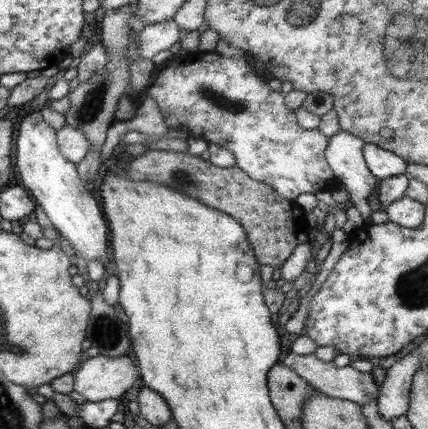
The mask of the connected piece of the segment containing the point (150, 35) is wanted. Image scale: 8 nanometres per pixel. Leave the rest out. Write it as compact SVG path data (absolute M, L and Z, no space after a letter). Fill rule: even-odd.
M173 20L146 26L138 35L138 49L143 58L151 59L156 53L170 49L180 42L180 28Z

